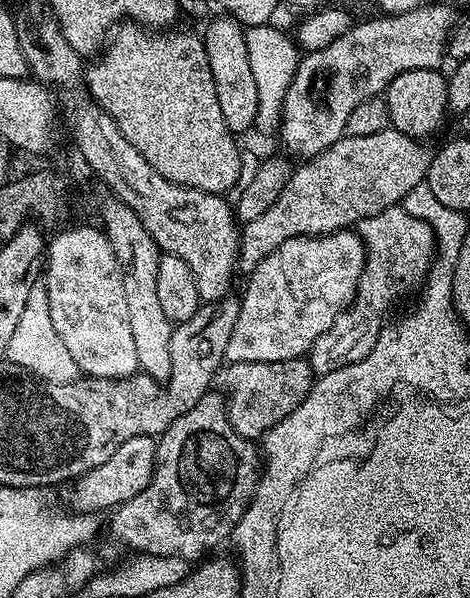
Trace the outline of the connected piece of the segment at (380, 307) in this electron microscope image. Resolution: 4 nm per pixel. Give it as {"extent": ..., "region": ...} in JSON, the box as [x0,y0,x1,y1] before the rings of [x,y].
{"extent":[306,204,436,375],"region":[[[403,204],[391,205],[386,211],[378,211],[378,215],[362,219],[358,222],[358,232],[364,244],[362,279],[351,305],[341,313],[330,331],[314,339],[306,354],[316,375],[366,359],[366,355],[374,351],[374,343],[378,343],[378,335],[389,320],[392,304],[407,289],[416,291],[423,286],[436,259],[436,232],[422,219],[410,215]]]}

